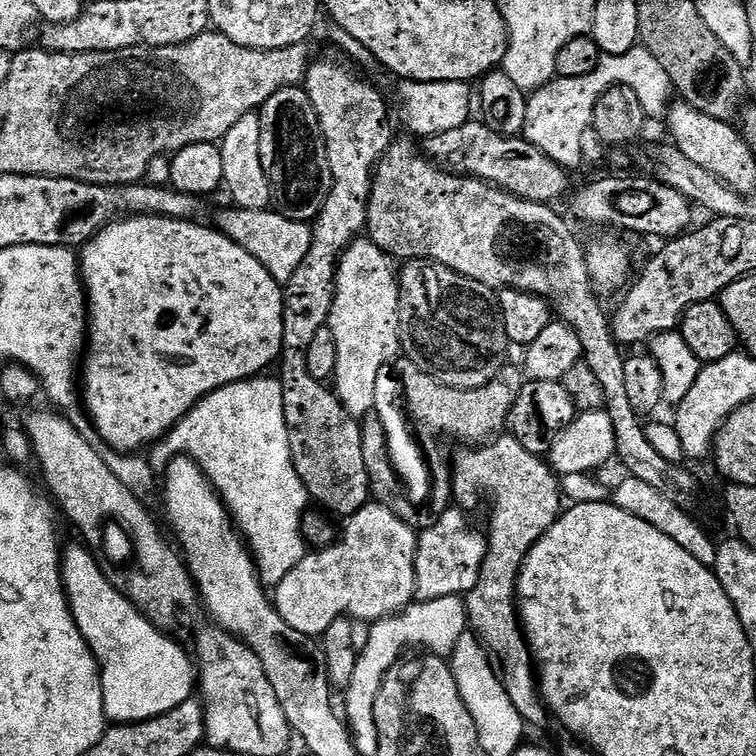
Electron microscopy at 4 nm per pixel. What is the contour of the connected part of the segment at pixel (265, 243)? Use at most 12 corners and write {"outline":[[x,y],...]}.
{"outline":[[227,206],[215,227],[282,286],[312,229],[263,208]]}

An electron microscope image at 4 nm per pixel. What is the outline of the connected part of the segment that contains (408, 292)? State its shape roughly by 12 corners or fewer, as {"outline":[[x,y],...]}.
{"outline":[[434,260],[399,269],[400,351],[481,388],[510,350],[493,289]]}

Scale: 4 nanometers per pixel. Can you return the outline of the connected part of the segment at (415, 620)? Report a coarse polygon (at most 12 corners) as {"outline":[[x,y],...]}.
{"outline":[[458,596],[417,599],[375,621],[343,693],[361,749],[374,702],[409,650],[451,657],[470,628]]}

